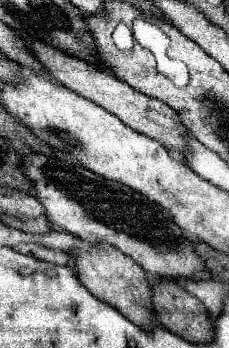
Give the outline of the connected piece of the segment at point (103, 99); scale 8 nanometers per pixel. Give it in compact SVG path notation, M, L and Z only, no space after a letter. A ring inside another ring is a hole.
M34 42L34 44L28 44L28 46L30 46L30 50L34 50L36 58L44 64L44 68L48 70L48 74L50 74L52 80L64 84L66 88L74 90L76 94L80 94L80 96L92 100L94 104L102 106L104 110L112 112L114 116L118 116L132 130L136 130L136 132L140 132L140 134L144 134L148 138L156 138L156 142L160 142L168 150L186 152L190 134L188 134L186 126L180 122L180 116L170 106L166 106L160 100L154 100L154 98L144 96L142 92L134 90L132 86L124 84L122 80L116 80L108 70L98 70L94 66L88 66L86 62L76 60L76 58L72 58L68 54L62 54L62 52L54 50L48 44Z

